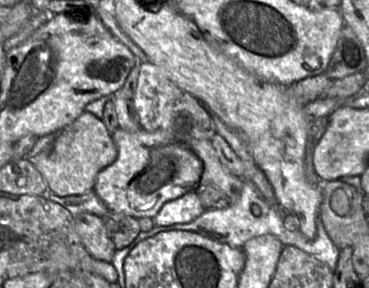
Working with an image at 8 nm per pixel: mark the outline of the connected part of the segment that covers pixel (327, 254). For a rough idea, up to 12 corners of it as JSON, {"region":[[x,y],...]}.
{"region":[[319,217],[316,236],[291,232],[292,245],[324,262],[334,272],[340,250]]}

